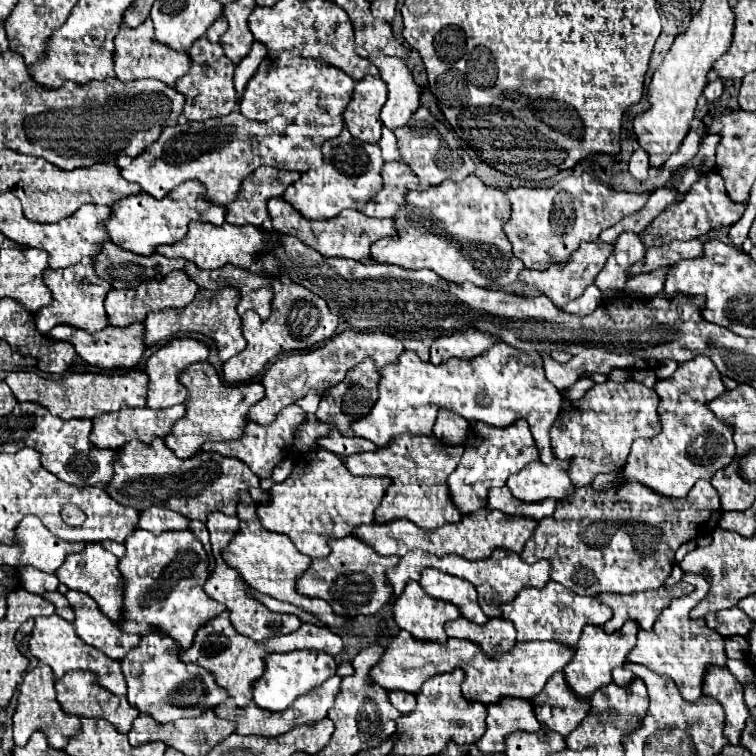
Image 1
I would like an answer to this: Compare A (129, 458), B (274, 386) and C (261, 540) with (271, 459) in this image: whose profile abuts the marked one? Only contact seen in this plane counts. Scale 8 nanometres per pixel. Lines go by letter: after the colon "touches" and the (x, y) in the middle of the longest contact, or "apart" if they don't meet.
A: touches (233, 457)
B: touches (273, 420)
C: apart

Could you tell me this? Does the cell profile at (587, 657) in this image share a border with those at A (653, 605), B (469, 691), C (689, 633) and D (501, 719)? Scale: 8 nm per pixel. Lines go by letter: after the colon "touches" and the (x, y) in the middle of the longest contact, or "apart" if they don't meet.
A: touches (632, 620)
B: touches (569, 660)
C: touches (633, 646)
D: apart

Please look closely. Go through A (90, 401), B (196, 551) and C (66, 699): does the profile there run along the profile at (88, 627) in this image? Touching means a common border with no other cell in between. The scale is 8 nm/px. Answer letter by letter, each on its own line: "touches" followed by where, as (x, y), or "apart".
A: apart
B: touches (126, 631)
C: apart

